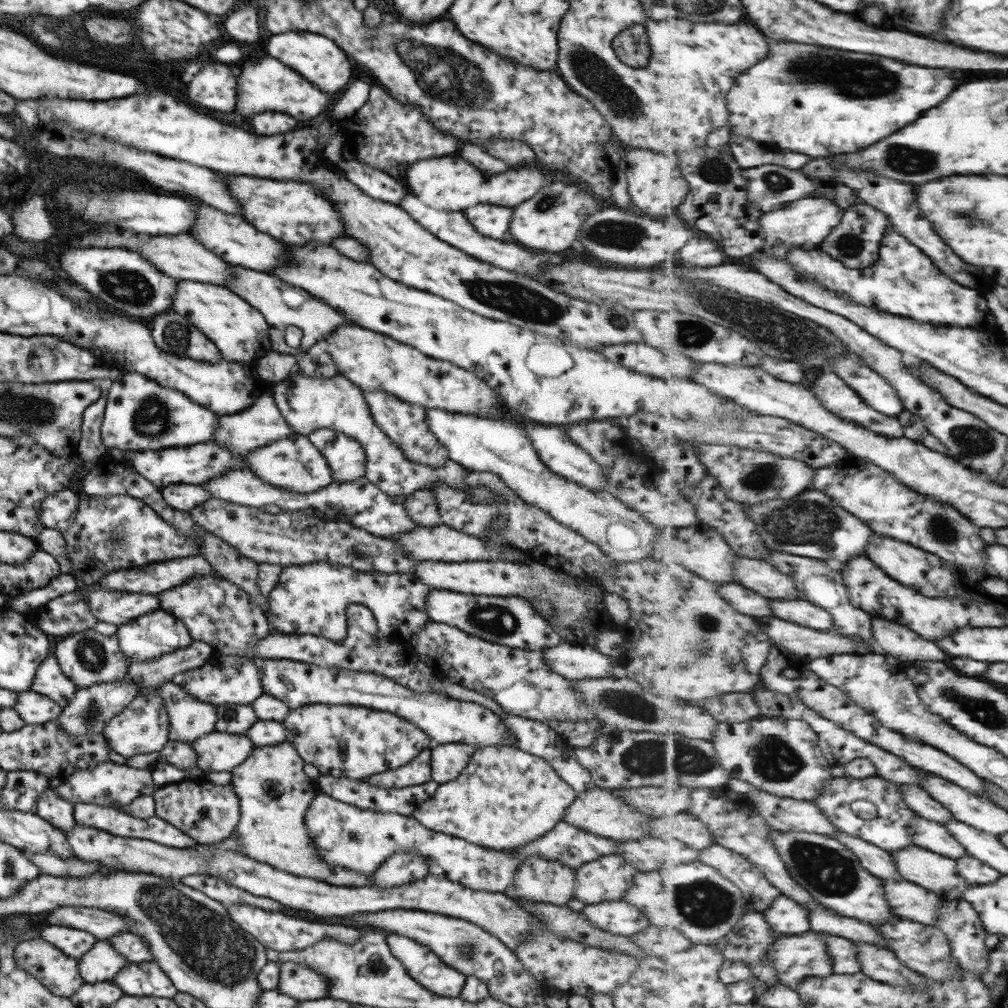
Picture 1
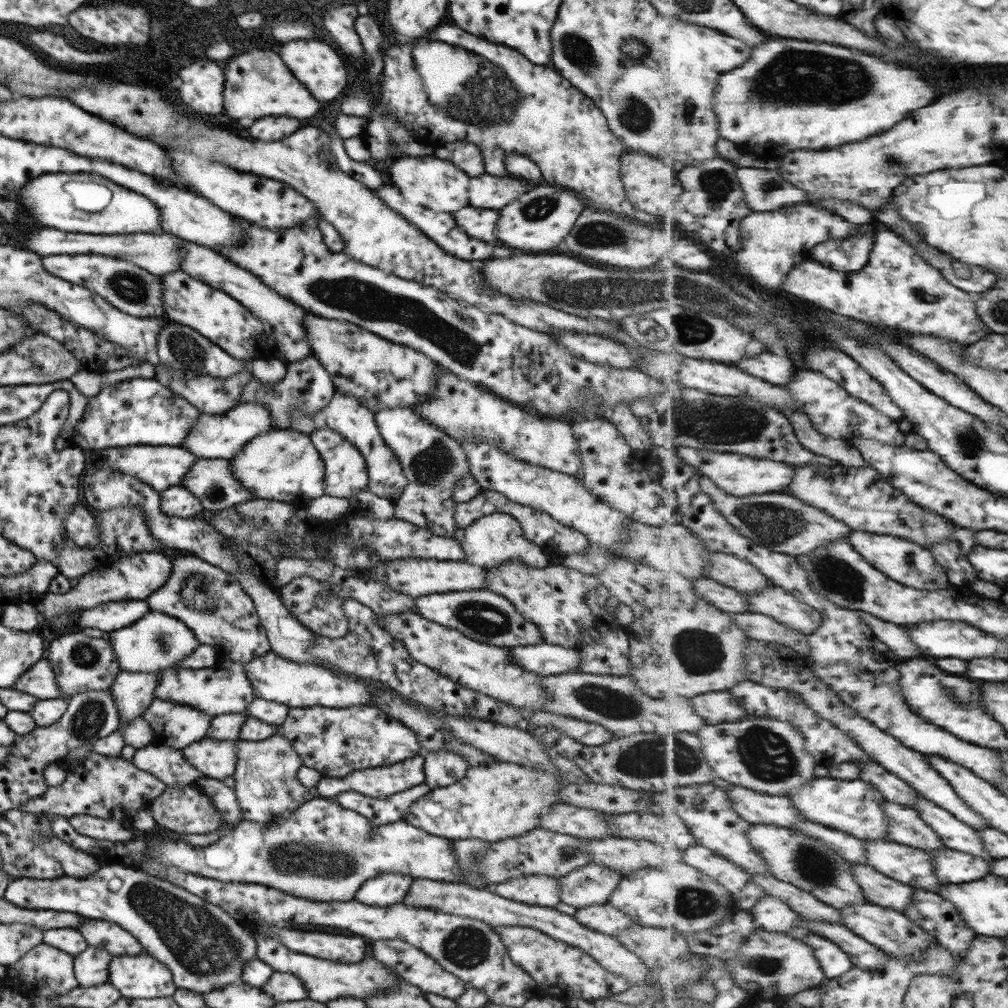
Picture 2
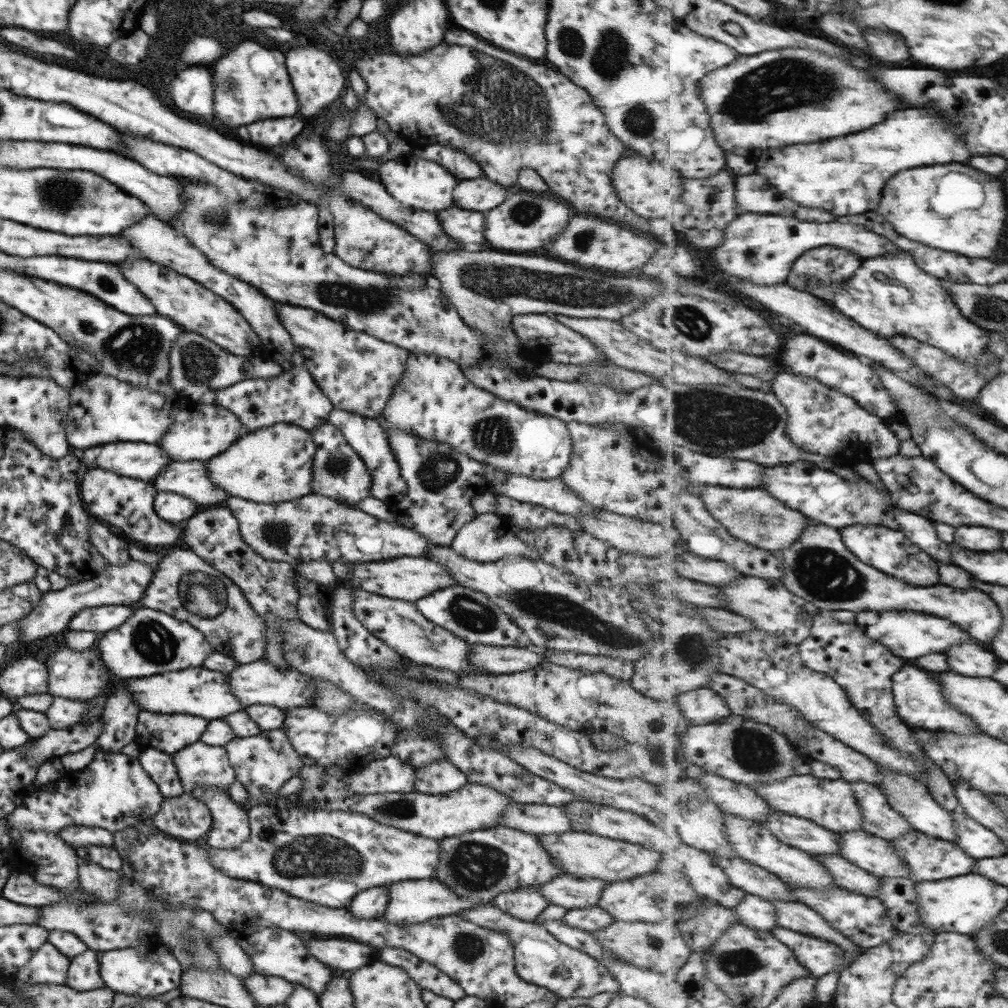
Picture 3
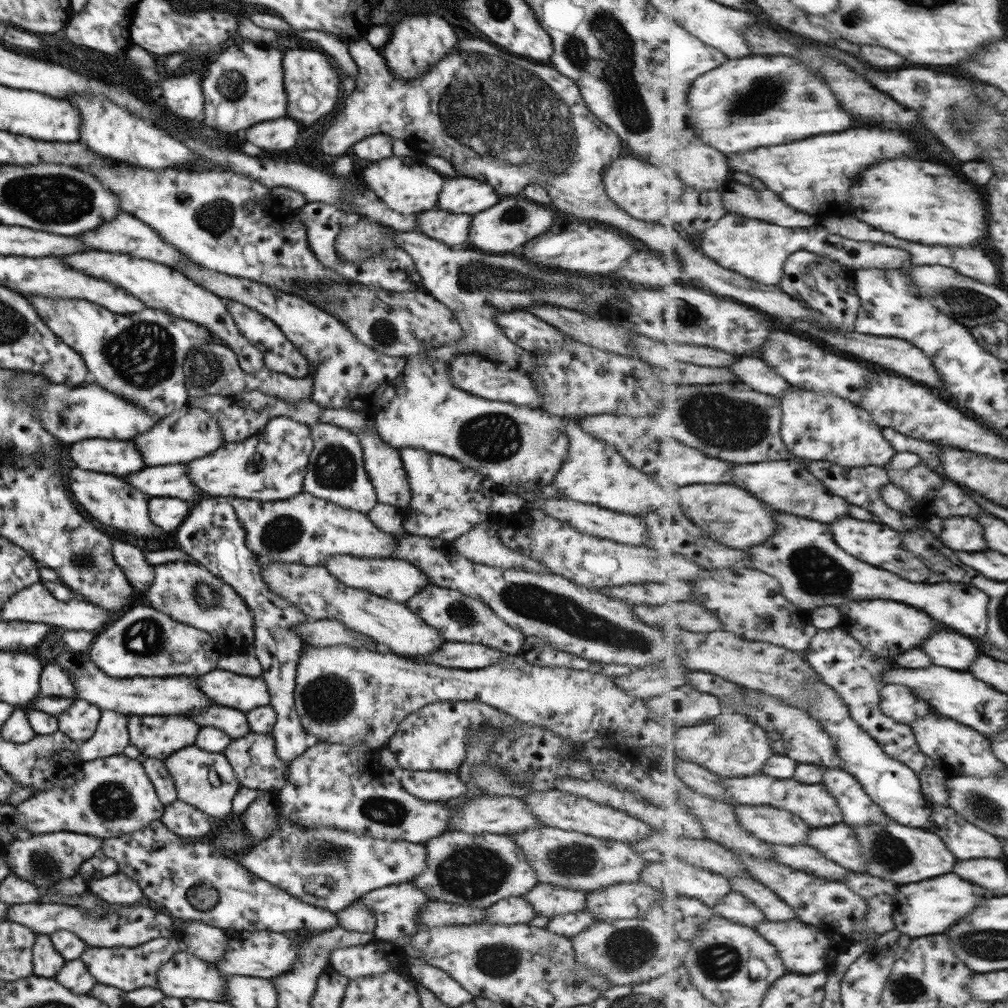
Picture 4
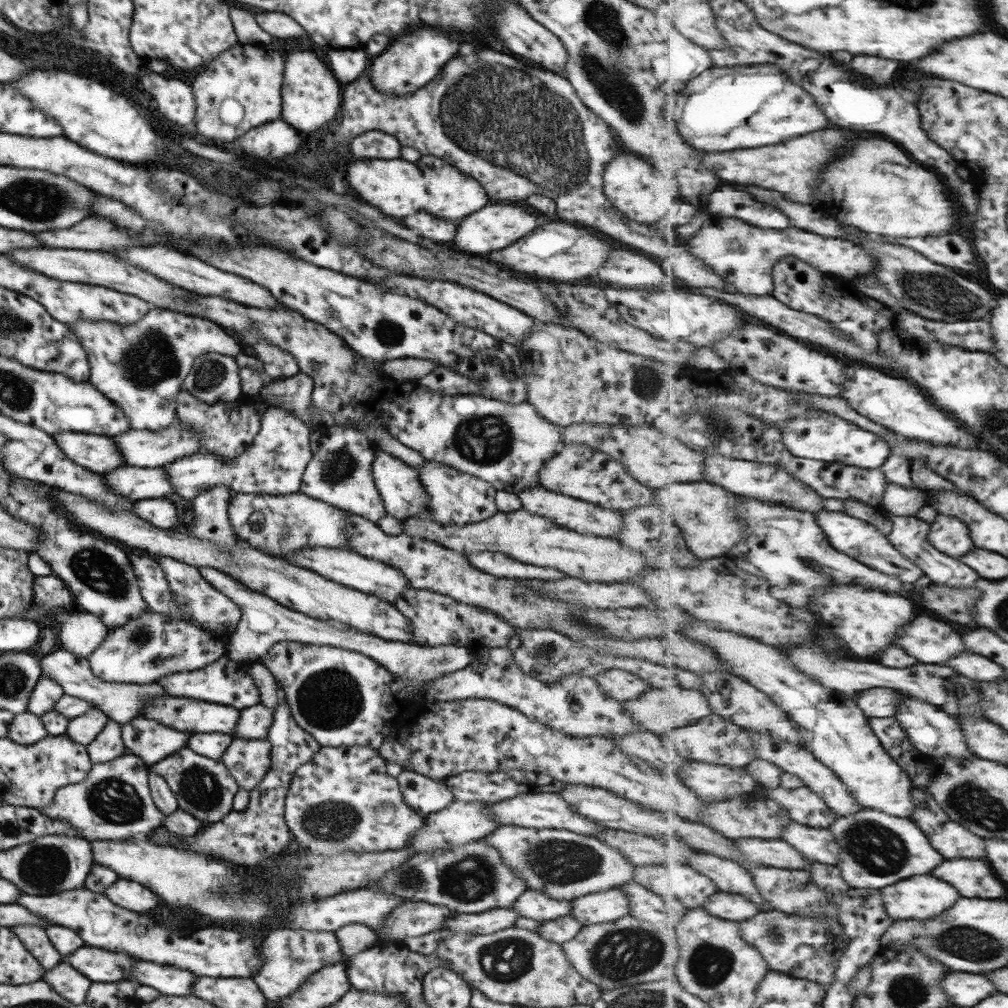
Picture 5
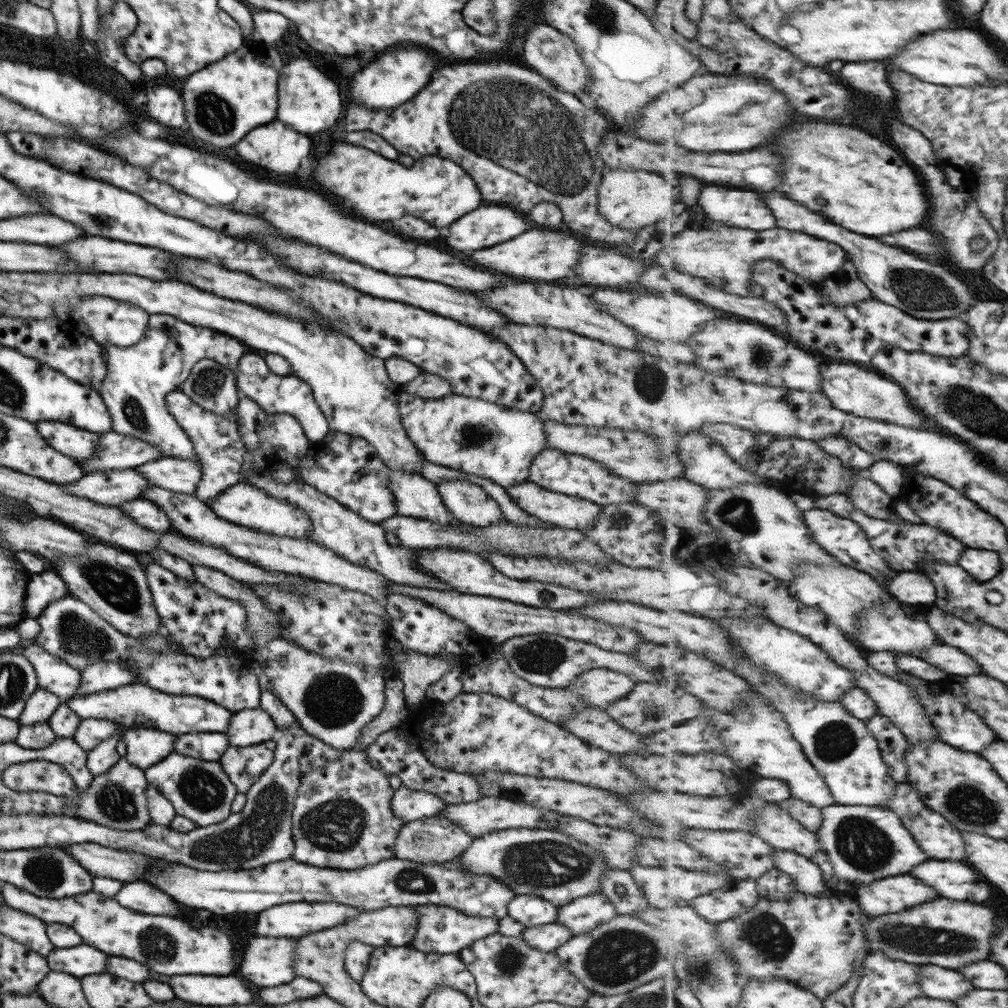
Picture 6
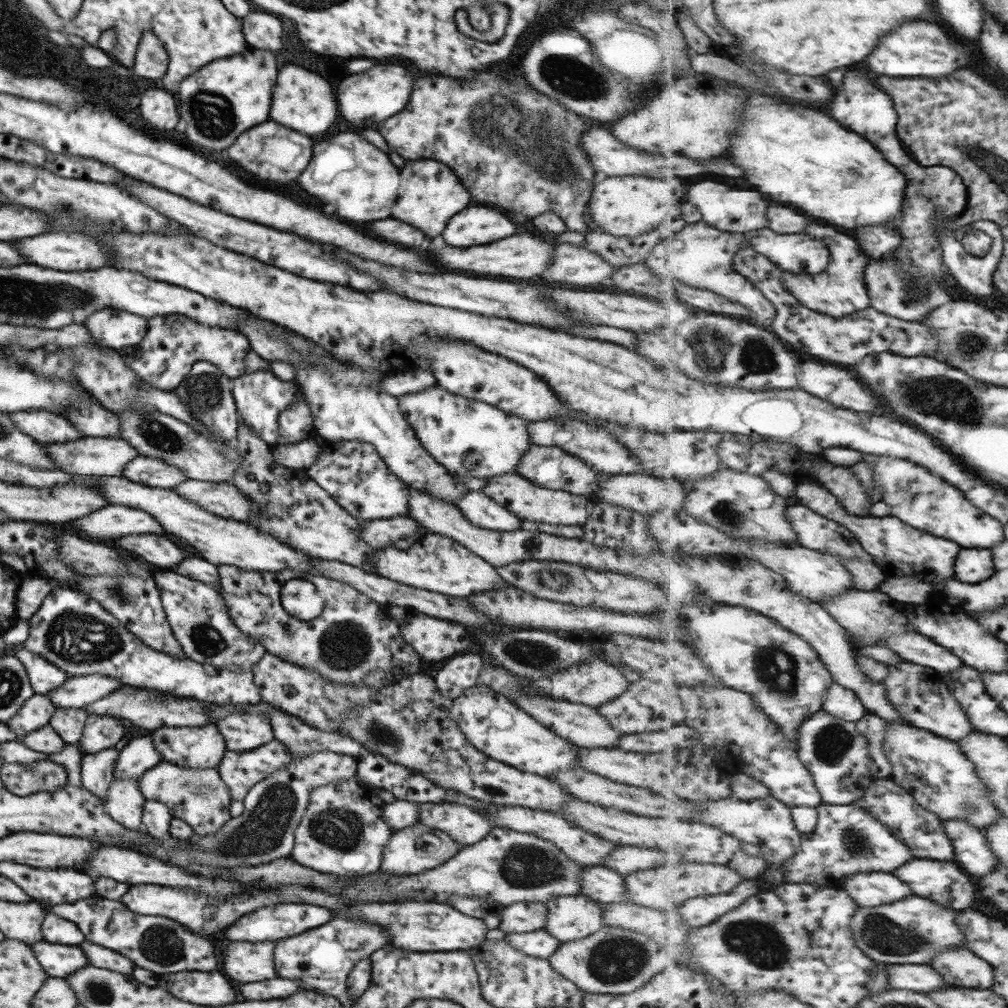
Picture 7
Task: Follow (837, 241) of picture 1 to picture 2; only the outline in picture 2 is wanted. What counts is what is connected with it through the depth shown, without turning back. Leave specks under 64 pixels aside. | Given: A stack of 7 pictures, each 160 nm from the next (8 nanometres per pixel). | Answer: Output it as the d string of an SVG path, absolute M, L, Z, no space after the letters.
M869 236L847 238L845 242L825 242L813 250L810 259L817 260L833 270L857 272L867 266L871 250L876 246L876 239Z

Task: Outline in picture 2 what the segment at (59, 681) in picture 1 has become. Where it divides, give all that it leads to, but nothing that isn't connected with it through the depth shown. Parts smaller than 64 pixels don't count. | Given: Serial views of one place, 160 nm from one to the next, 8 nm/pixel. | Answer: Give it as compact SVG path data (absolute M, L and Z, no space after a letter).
M45 658L34 662L25 673L20 674L12 684L12 688L19 692L26 692L36 699L67 699L58 689L53 671Z

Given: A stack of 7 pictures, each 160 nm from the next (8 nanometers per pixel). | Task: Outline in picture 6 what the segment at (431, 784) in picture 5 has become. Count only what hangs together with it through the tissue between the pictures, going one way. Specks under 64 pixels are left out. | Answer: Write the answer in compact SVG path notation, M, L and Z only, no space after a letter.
M400 786L391 796L392 815L405 823L436 816L445 806L447 803L439 797L431 793L407 789L405 786Z

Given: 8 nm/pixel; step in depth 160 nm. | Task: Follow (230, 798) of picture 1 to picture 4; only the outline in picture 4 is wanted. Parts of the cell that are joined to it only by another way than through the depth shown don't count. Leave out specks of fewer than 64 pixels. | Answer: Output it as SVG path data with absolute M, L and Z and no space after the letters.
M179 800L165 805L160 821L172 834L179 837L203 837L210 830L207 815Z

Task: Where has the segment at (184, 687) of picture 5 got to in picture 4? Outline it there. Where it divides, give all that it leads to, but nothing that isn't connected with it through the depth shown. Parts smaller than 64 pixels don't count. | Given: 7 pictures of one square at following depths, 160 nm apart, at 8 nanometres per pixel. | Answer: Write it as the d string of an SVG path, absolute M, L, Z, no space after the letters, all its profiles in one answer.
M211 670L197 678L199 690L215 704L247 712L268 704L270 696L261 676Z

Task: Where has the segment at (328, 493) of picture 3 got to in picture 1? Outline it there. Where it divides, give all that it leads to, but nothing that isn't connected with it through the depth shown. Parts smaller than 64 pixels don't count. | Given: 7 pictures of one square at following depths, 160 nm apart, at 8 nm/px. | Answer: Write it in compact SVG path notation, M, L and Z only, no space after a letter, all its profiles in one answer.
M321 428L306 435L330 468L332 482L353 482L364 476L362 446L350 436Z

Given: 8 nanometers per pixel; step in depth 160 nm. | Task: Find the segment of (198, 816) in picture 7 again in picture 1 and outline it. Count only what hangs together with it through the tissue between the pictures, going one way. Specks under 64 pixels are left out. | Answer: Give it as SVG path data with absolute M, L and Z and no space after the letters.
M215 730L196 738L191 744L196 754L196 767L203 776L210 771L231 773L251 754L253 747L243 733L219 734Z

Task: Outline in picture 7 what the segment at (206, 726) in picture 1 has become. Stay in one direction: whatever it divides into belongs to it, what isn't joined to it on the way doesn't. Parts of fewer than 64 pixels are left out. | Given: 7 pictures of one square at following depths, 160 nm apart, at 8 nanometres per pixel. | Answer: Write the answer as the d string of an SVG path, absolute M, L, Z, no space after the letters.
M149 736L129 738L129 742L118 751L113 767L113 779L135 781L150 768L160 762L157 751L154 750Z

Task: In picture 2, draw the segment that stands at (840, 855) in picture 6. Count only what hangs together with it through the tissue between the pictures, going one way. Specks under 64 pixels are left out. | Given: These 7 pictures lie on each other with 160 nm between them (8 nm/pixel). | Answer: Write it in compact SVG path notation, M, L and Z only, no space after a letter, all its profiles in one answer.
M948 847L929 853L934 858L937 876L945 885L976 881L990 873L990 862L981 855L967 854Z

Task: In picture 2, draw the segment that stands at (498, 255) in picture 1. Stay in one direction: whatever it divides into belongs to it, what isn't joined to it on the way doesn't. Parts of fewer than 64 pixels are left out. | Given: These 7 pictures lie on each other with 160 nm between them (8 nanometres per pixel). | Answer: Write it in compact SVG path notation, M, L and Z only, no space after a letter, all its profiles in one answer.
M382 186L374 190L376 197L383 201L391 210L394 210L397 214L400 214L409 224L412 224L421 234L424 234L427 238L430 238L441 250L447 254L451 254L459 259L466 261L477 262L494 257L493 245L495 243L487 243L475 238L467 236L458 226L455 226L453 218L445 212L433 212L433 210L427 210L423 206L413 206L403 200L402 196L399 196L396 188L391 186Z

